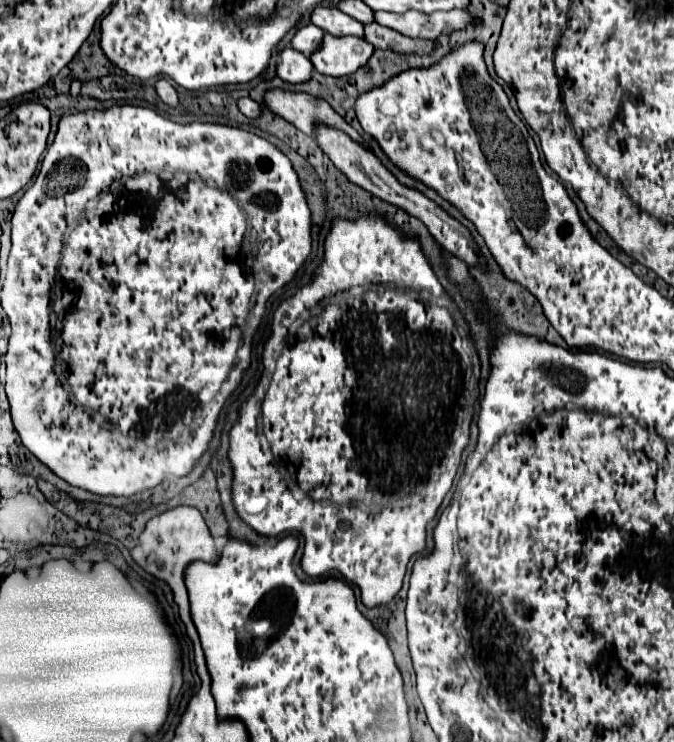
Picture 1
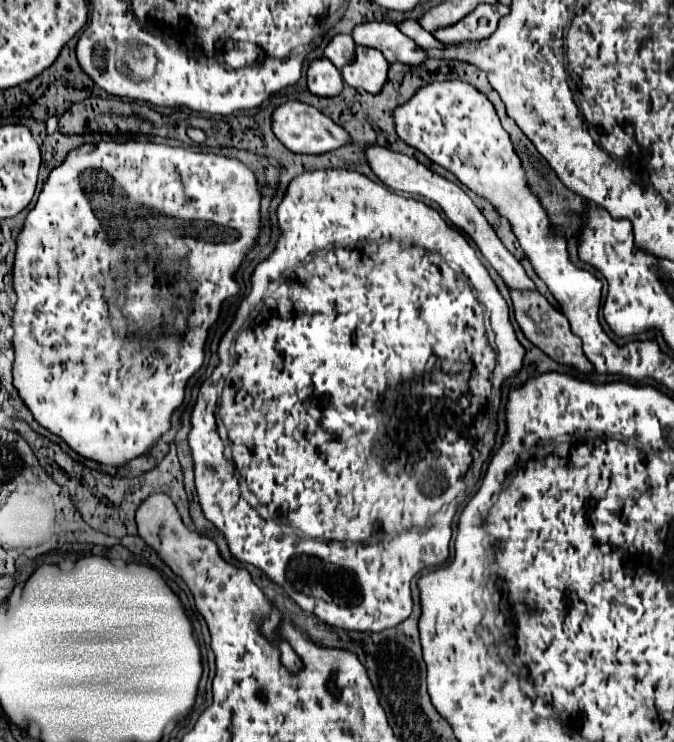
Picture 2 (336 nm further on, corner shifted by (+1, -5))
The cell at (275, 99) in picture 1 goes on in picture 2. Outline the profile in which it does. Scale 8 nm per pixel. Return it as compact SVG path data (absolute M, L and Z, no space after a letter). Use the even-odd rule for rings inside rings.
M370 144L364 148L364 160L366 164L372 168L372 172L392 190L396 192L408 192L408 194L418 194L434 204L440 206L440 210L446 214L446 218L460 230L464 230L478 246L478 250L482 252L482 256L492 264L492 268L502 276L502 280L506 282L506 286L516 288L516 290L528 290L534 288L534 282L526 276L524 268L520 266L520 262L502 246L500 238L496 236L494 228L488 224L488 220L482 216L482 212L474 206L474 202L470 200L470 196L454 182L442 178L440 174L428 170L424 164L420 164L416 158L392 152L390 148L382 148L378 144Z

